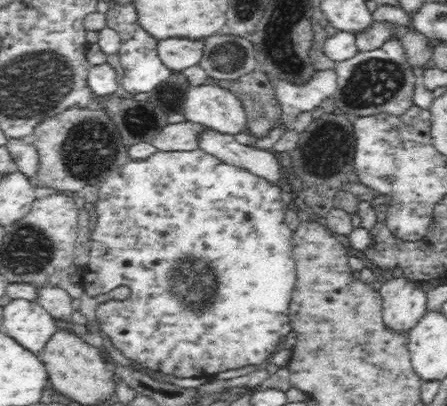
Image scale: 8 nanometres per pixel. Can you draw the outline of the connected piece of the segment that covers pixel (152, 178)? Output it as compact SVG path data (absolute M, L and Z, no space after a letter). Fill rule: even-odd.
M202 149L189 152L159 151L145 160L128 162L120 166L120 169L113 170L108 178L104 178L103 182L98 185L99 196L95 206L98 222L96 222L96 229L90 232L90 258L84 267L80 285L94 301L96 296L108 294L120 286L130 288L130 294L126 299L106 300L106 302L100 302L95 309L99 328L110 338L112 344L120 350L123 356L133 360L135 364L140 364L158 373L171 374L178 378L200 378L201 376L213 377L226 370L261 364L270 354L277 352L278 342L290 332L288 308L290 308L290 300L292 300L290 296L294 292L294 282L296 282L296 272L294 272L296 266L292 254L293 232L284 223L286 204L281 196L283 192L280 188L264 181L263 178L258 178L244 169L228 165ZM190 260L198 260L198 262L190 266L190 263L186 263ZM202 260L208 262L208 270L204 263L199 263Z

